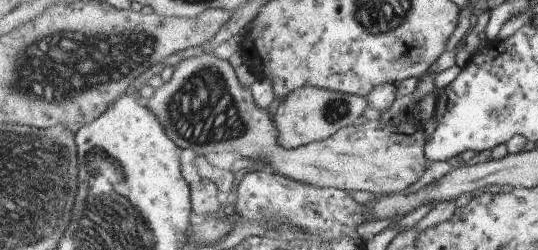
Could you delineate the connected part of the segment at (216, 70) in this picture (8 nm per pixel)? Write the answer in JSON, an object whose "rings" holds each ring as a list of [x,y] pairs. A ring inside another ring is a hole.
{"rings":[[[197,53],[195,56],[179,62],[174,68],[172,78],[154,91],[148,99],[143,100],[147,107],[159,117],[167,134],[179,147],[191,149],[197,156],[211,153],[229,153],[235,151],[243,158],[263,159],[269,163],[277,174],[289,177],[294,181],[316,187],[336,188],[348,191],[365,191],[372,194],[391,194],[403,192],[421,179],[429,165],[424,143],[426,134],[418,121],[409,120],[398,123],[361,121],[341,129],[335,136],[285,149],[279,145],[279,129],[267,109],[259,109],[250,87],[245,87],[229,61],[221,59],[215,53]]]}

